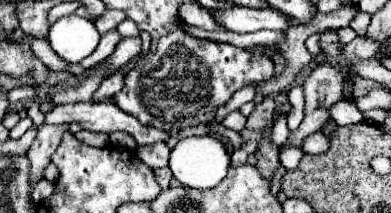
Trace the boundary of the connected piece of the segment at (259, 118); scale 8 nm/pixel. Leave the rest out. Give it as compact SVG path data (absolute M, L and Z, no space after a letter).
M266 97L262 103L258 103L254 107L254 111L248 117L246 127L248 129L270 129L272 127L272 119L274 119L274 109L276 103L272 97Z

